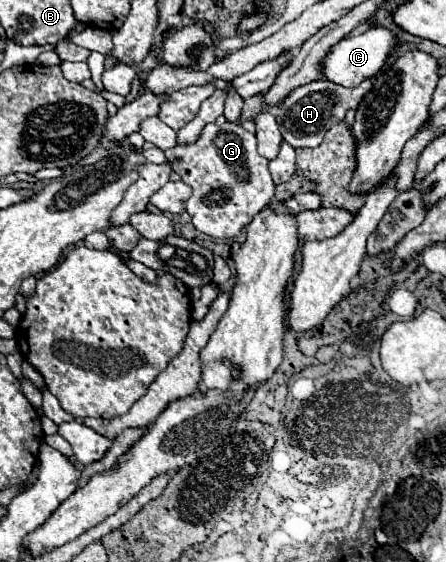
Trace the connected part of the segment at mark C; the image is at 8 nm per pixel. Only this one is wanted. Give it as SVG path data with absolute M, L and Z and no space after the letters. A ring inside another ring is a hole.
M371 25L367 31L345 37L345 39L341 39L341 43L337 43L337 47L333 47L333 51L323 61L323 75L325 75L325 79L329 79L337 85L355 87L363 79L377 75L385 67L389 53L395 51L397 47L399 47L399 37L391 29Z

